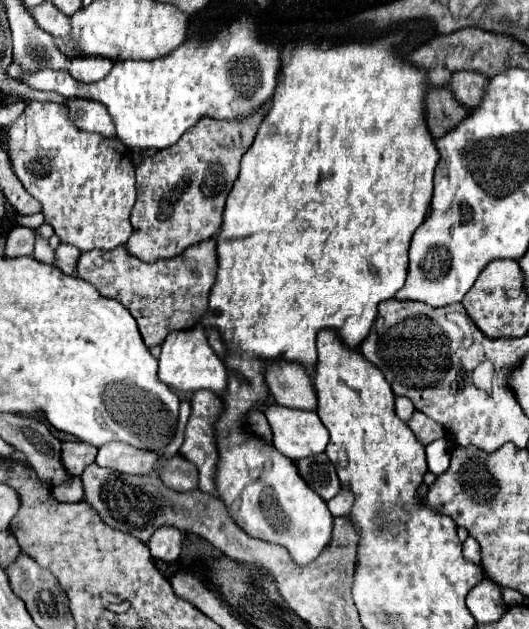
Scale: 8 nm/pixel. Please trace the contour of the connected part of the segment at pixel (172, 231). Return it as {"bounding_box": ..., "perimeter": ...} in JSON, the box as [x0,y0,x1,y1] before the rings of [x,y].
{"bounding_box":[126,110,264,262],"perimeter":[[[264,110],[232,122],[202,118],[176,144],[158,150],[136,168],[138,200],[130,220],[134,232],[126,242],[132,256],[142,262],[170,260],[188,246],[218,234],[226,196],[238,178],[240,160],[252,146],[262,118]]]}

